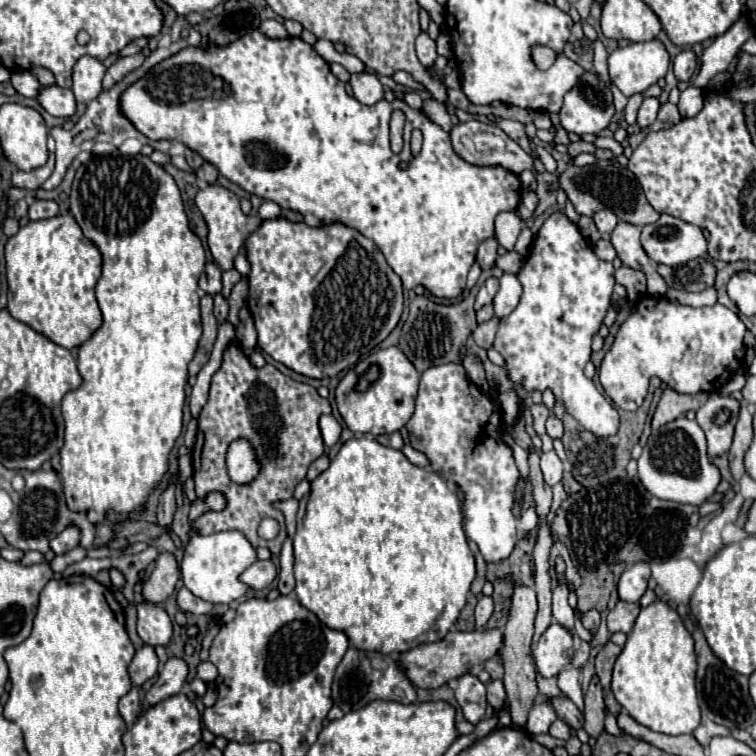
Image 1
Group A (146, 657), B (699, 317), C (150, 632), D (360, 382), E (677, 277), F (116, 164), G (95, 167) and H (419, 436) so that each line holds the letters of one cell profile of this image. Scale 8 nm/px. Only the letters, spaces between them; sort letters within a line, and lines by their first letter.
A
B
C
D
E
F G
H

